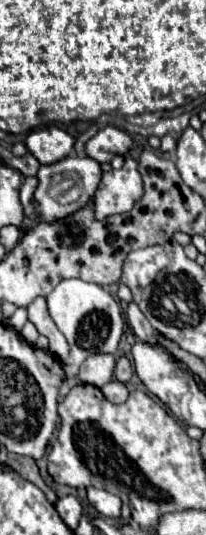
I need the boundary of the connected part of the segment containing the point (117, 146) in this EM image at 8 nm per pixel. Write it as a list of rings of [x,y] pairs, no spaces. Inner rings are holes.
[[[107,126],[103,130],[99,130],[91,140],[87,140],[85,144],[85,152],[89,158],[105,164],[111,162],[113,156],[121,154],[125,156],[131,148],[131,138],[127,132],[115,128],[115,126]]]

